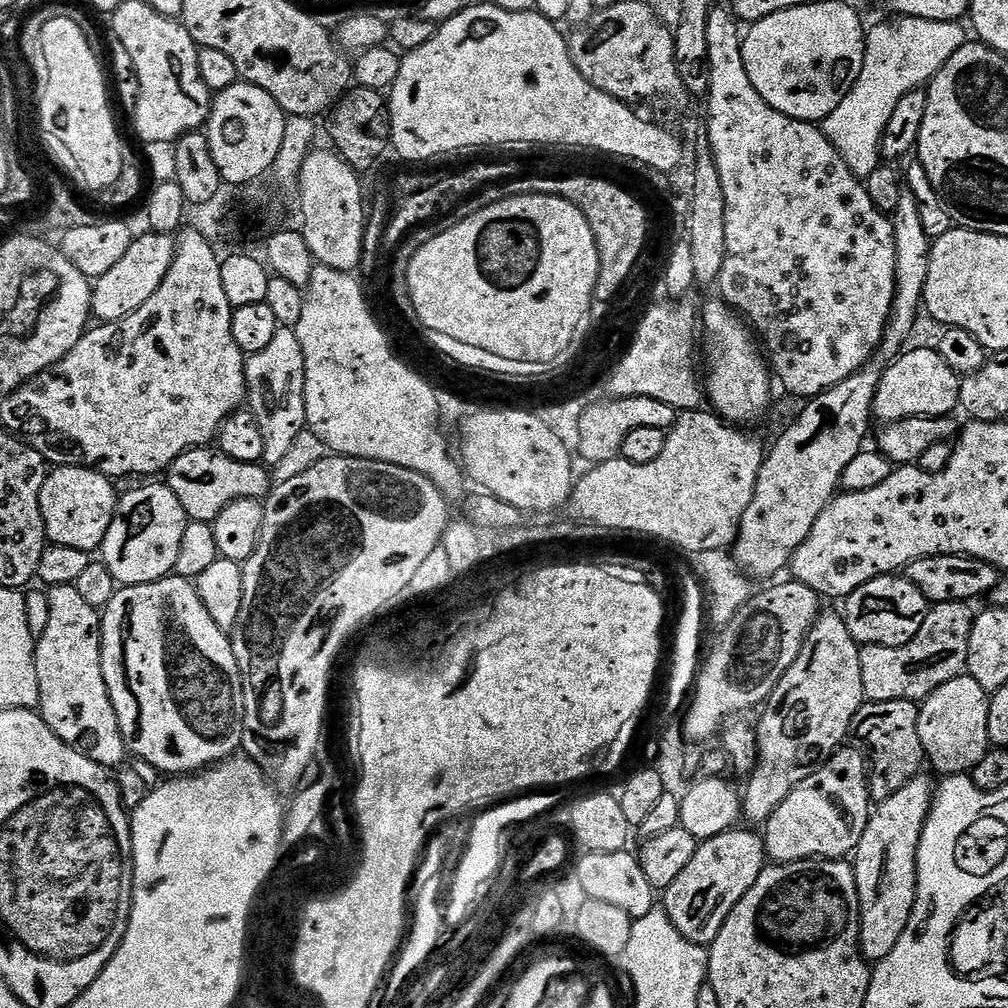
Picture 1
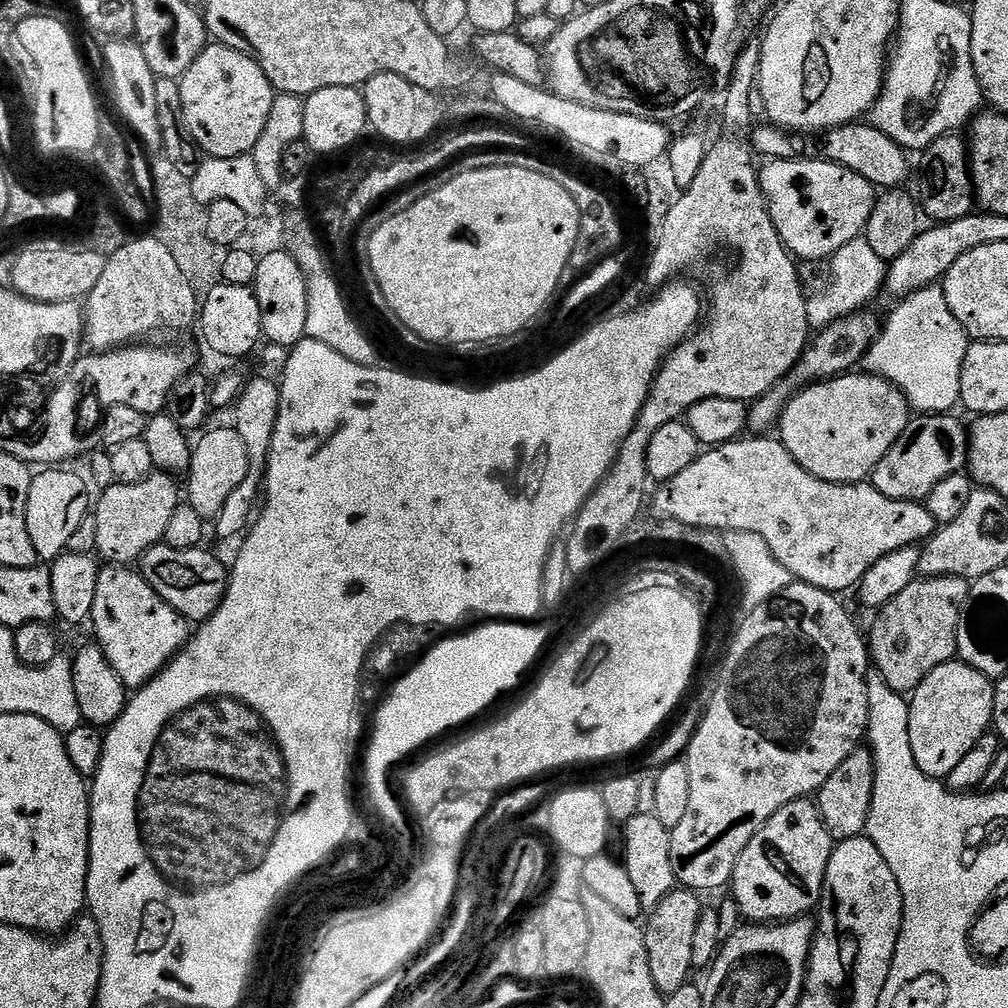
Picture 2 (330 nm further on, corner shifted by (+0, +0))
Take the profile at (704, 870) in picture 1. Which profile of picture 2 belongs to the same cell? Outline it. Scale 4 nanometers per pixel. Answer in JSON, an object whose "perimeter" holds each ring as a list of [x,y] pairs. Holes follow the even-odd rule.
{"perimeter":[[[673,890],[661,899],[657,908],[651,909],[649,916],[652,917],[648,924],[643,925],[650,974],[662,994],[676,991],[679,993],[685,987],[683,984],[687,982],[688,975],[693,975],[691,950],[702,911],[700,900],[701,897],[691,890]]]}

